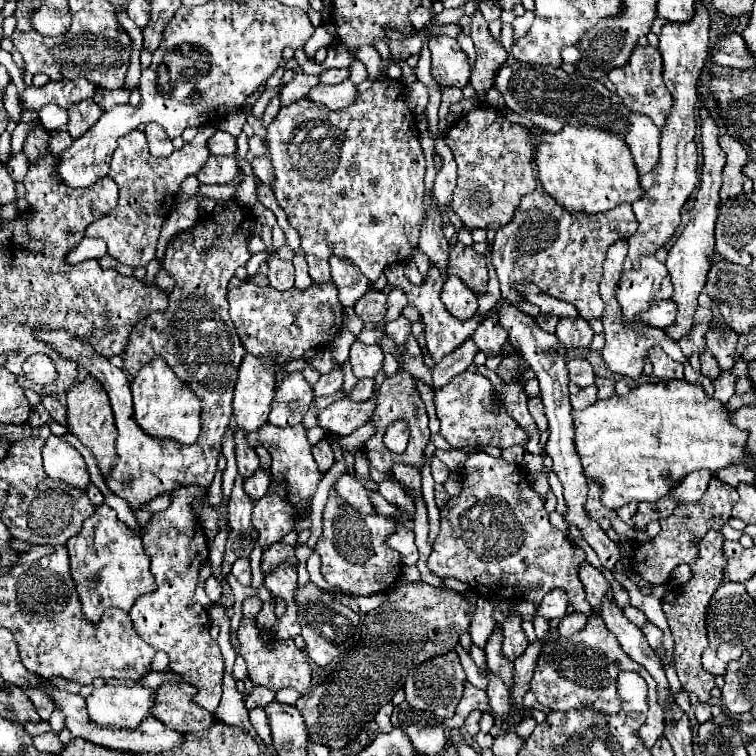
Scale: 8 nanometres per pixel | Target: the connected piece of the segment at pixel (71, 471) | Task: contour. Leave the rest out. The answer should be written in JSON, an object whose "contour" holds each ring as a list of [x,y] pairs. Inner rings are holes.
{"contour":[[[49,436],[43,446],[43,466],[45,474],[53,480],[63,480],[75,488],[87,490],[89,486],[89,472],[81,458],[81,454],[63,442],[59,436]]]}

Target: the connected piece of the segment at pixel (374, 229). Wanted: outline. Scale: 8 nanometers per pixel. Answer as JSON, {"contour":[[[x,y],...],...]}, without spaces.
{"contour":[[[381,76],[373,82],[373,86],[359,94],[355,104],[341,108],[337,112],[325,108],[323,104],[317,104],[309,98],[301,98],[289,106],[283,106],[279,110],[279,114],[275,116],[275,120],[267,126],[267,148],[269,148],[269,156],[273,162],[273,170],[275,170],[275,196],[279,206],[285,210],[289,224],[299,232],[301,236],[301,248],[305,252],[307,264],[309,264],[309,274],[313,278],[313,282],[329,282],[329,256],[337,254],[343,258],[349,258],[371,282],[375,282],[379,278],[379,274],[395,262],[405,262],[409,260],[409,256],[417,250],[417,238],[419,238],[419,224],[423,220],[423,194],[425,194],[425,184],[423,184],[423,176],[425,176],[425,158],[423,158],[423,150],[419,144],[419,132],[415,126],[415,114],[409,110],[405,98],[403,98],[403,86],[399,80],[391,80],[387,76]]]}

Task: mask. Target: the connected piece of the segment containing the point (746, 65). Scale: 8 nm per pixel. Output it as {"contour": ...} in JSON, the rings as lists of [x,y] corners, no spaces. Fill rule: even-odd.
{"contour":[[[731,34],[721,38],[713,48],[713,62],[719,66],[729,66],[739,70],[755,68],[749,46],[745,46],[745,40],[741,34]]]}

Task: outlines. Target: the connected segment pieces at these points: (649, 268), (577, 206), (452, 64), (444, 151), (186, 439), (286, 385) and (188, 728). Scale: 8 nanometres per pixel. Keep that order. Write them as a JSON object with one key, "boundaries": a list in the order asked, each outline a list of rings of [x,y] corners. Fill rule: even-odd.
{"boundaries":[[[[641,256],[639,268],[623,272],[617,284],[617,302],[621,304],[627,322],[635,322],[643,312],[647,312],[651,302],[671,296],[673,286],[669,272],[655,256]]],[[[565,126],[557,134],[543,132],[535,148],[535,164],[543,192],[573,214],[605,212],[643,196],[631,150],[613,132],[591,126]]],[[[433,36],[429,40],[431,46],[431,60],[433,60],[433,78],[435,82],[445,86],[463,88],[469,82],[471,68],[467,62],[467,54],[459,48],[455,38],[449,36]]],[[[433,114],[429,120],[429,134],[435,140],[435,156],[441,158],[441,166],[437,168],[437,176],[433,182],[433,194],[437,196],[437,202],[451,210],[451,192],[457,182],[457,162],[453,160],[453,154],[449,152],[449,146],[443,140],[443,134],[439,132],[439,114]]],[[[155,356],[131,382],[133,408],[137,424],[151,436],[173,438],[181,444],[193,444],[201,430],[201,402],[195,392],[177,378],[163,356]]],[[[303,372],[285,374],[277,382],[277,392],[271,404],[269,422],[275,426],[295,426],[303,422],[303,416],[313,402],[313,388],[305,380]]],[[[187,682],[163,684],[157,690],[153,716],[177,732],[199,732],[211,728],[211,724],[217,722],[215,714],[193,704],[193,694],[197,694],[197,688]]]]}

